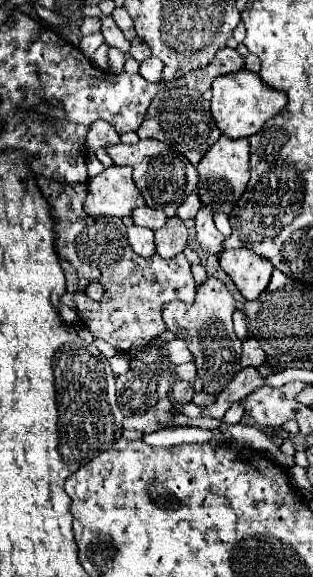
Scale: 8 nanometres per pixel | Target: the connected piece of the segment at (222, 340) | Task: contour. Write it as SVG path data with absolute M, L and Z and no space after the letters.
M207 277L203 283L197 285L195 303L171 301L167 303L167 307L163 307L163 323L167 323L167 329L171 333L187 343L189 351L195 357L197 373L203 379L203 387L207 393L213 395L219 395L225 385L235 377L235 373L241 371L241 341L233 331L233 311L235 299L231 291L215 277Z

